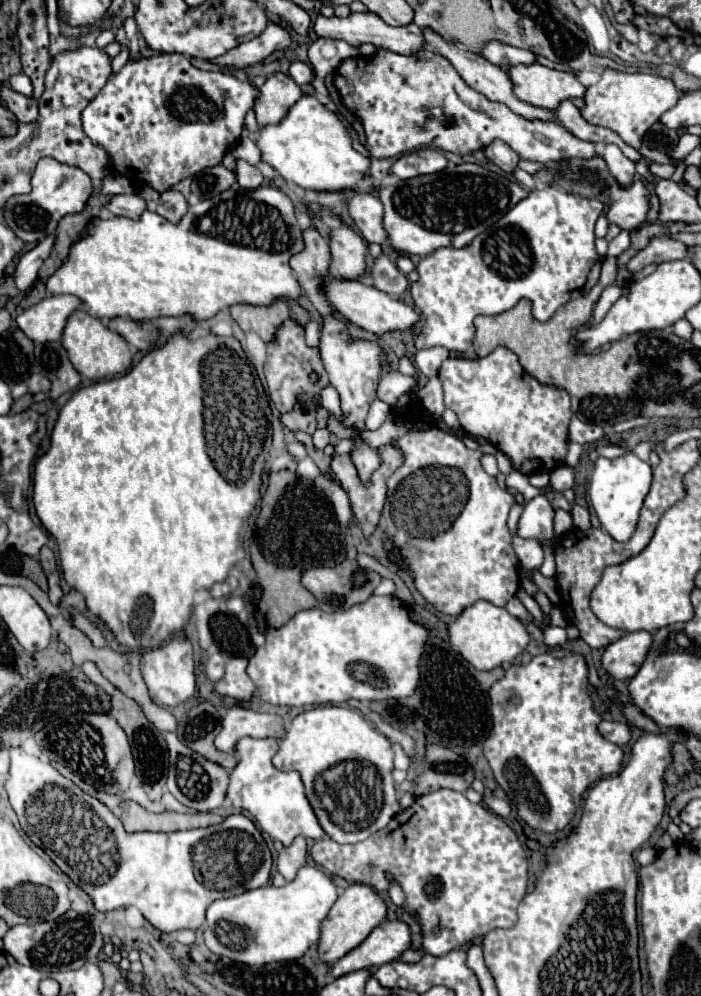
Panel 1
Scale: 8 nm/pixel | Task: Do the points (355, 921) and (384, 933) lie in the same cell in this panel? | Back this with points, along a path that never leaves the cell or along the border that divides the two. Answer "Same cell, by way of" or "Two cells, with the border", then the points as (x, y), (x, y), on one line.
Two cells, with the border (330, 965), (334, 965), (347, 952), (357, 948), (379, 924), (382, 924), (389, 918)

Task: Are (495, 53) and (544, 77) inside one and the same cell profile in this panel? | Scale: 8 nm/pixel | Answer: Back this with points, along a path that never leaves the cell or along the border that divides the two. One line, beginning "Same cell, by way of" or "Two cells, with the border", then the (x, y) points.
Two cells, with the border (508, 69), (513, 66), (530, 66), (531, 64), (537, 63)

